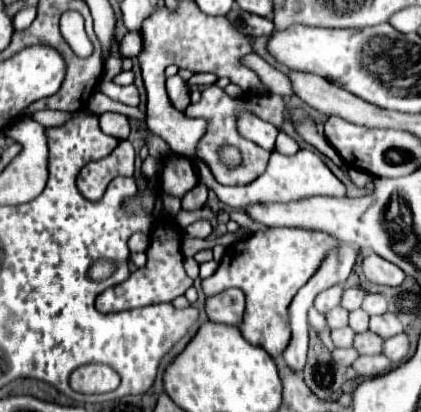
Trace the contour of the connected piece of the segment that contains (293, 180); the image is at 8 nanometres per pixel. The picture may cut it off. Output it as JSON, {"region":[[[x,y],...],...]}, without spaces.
{"region":[[[277,151],[271,153],[269,165],[265,175],[257,177],[253,183],[249,183],[247,187],[223,187],[219,185],[213,177],[209,167],[203,161],[195,161],[199,179],[217,193],[219,201],[223,201],[227,207],[235,207],[235,209],[243,209],[251,203],[289,203],[289,201],[299,201],[305,197],[315,197],[315,195],[329,195],[329,197],[345,197],[345,185],[329,171],[329,167],[321,161],[321,157],[313,151],[297,151],[295,155],[287,157],[281,155]]]}

